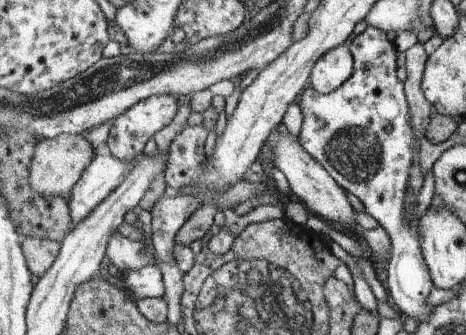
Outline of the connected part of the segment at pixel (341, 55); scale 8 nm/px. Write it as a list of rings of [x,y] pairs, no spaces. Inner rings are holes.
[[[339,45],[331,49],[314,66],[311,76],[312,87],[327,94],[341,87],[353,76],[355,59],[348,45]]]

